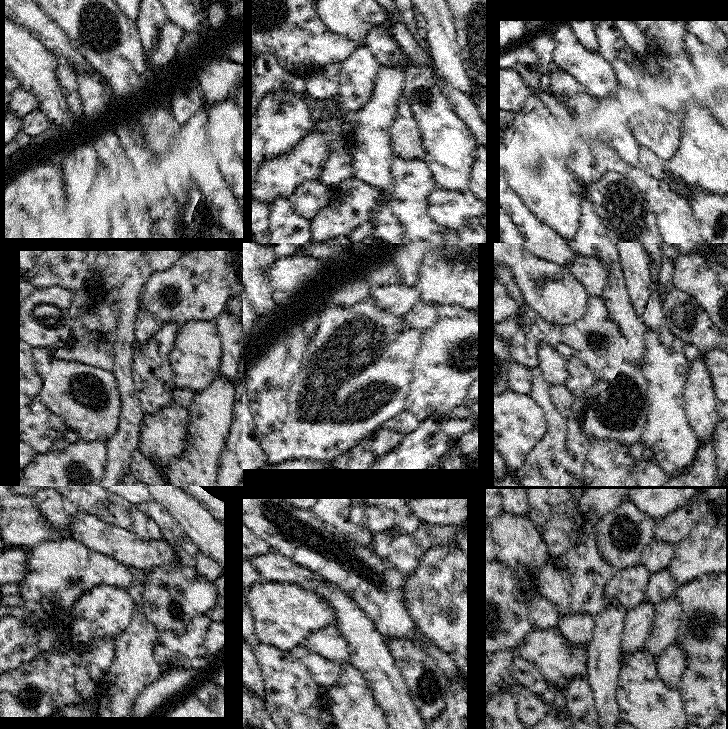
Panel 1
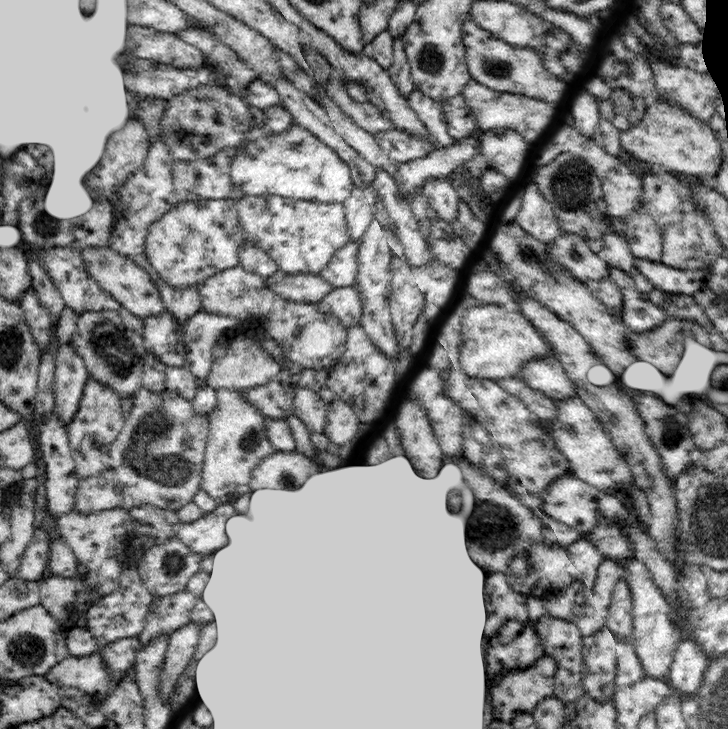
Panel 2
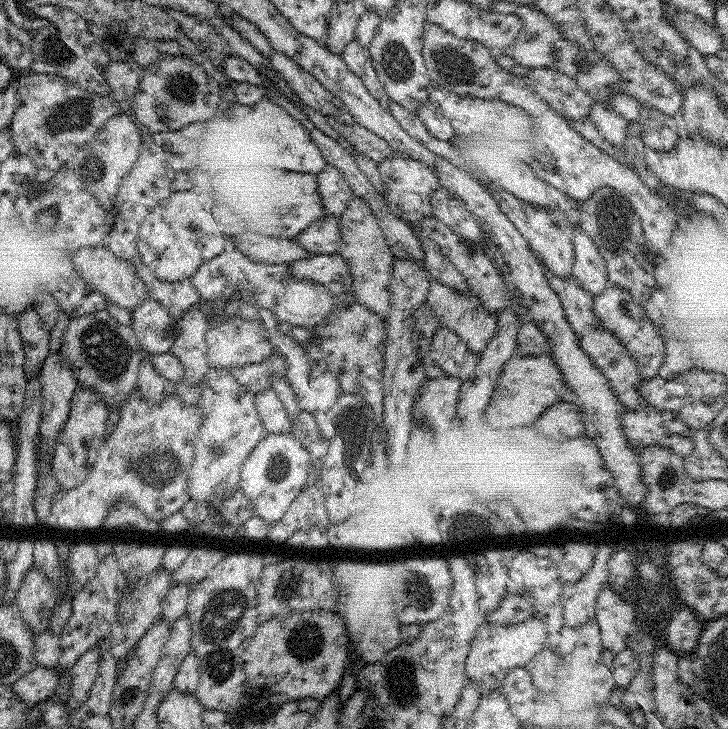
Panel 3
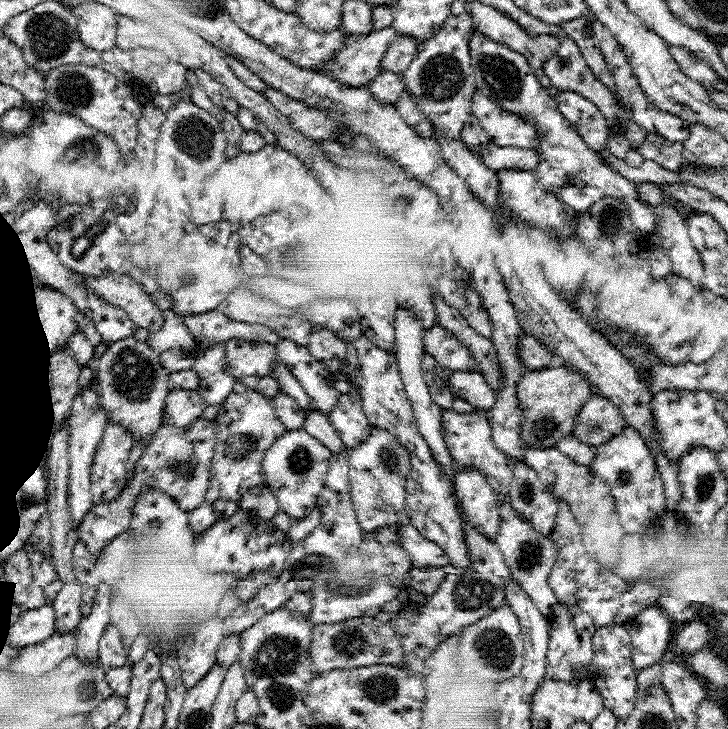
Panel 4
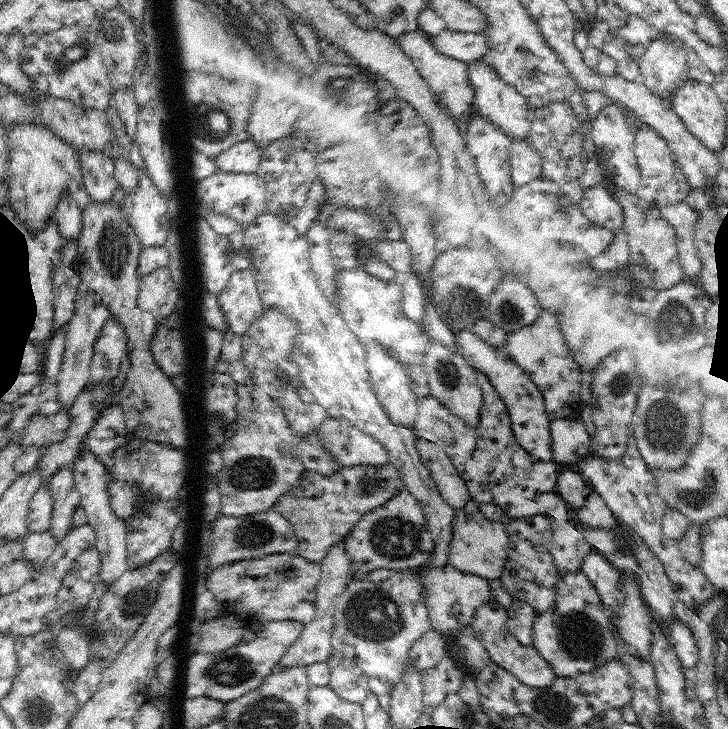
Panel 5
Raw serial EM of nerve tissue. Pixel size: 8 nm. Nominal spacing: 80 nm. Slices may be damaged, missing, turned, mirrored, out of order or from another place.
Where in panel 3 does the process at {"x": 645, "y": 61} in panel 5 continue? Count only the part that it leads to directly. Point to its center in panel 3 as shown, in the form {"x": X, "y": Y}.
{"x": 702, "y": 110}

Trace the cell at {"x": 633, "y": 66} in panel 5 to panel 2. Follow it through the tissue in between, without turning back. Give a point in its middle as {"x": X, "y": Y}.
{"x": 623, "y": 110}

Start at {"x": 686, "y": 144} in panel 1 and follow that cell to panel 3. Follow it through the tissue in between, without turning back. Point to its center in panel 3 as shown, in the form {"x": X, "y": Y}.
{"x": 702, "y": 164}

